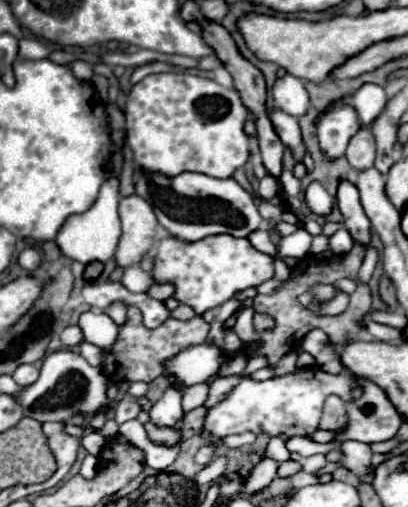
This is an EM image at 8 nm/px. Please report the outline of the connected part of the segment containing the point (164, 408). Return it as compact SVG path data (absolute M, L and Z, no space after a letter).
M167 387L165 395L151 407L149 415L157 425L177 425L185 415L181 411L181 391L177 387Z

